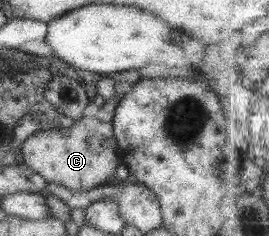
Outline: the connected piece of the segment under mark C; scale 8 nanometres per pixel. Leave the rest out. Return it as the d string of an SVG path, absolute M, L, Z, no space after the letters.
M119 89L112 100L106 101L98 110L92 128L88 128L86 123L75 121L72 126L64 129L36 131L21 147L24 165L32 168L47 182L62 185L70 191L96 189L98 192L101 186L108 183L108 179L114 177L114 171L120 162L117 141L113 135L113 119L115 109L124 95Z

